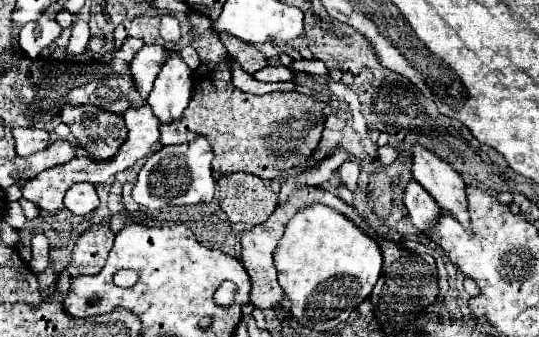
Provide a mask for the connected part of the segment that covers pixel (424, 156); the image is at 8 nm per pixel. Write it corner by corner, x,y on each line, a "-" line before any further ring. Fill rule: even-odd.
415,145
413,151
413,165
411,173
413,177
431,193
431,197
437,201
437,205
463,223
463,227
469,227
469,213
467,213
467,195
465,195
465,183
453,167
437,157
435,153

